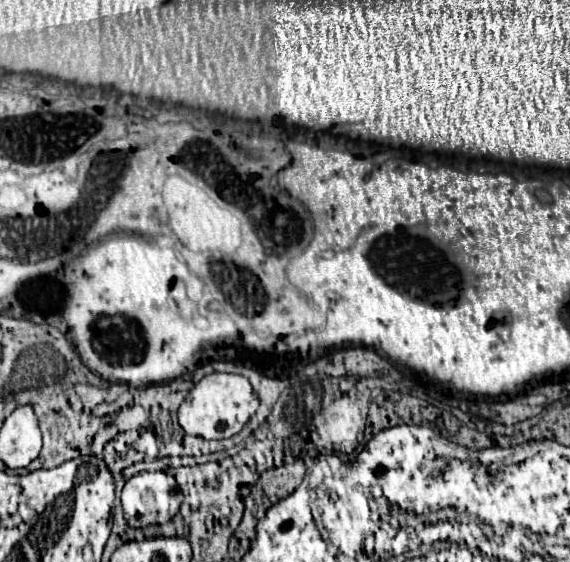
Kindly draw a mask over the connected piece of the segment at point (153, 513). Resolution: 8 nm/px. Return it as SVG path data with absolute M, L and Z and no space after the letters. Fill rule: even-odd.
M155 471L155 473L137 473L131 477L121 493L121 507L123 507L123 517L129 527L151 527L151 525L163 525L169 523L181 507L183 493L175 481L173 475Z

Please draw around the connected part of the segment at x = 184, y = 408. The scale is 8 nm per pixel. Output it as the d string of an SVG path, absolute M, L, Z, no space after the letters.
M213 373L203 377L185 397L179 407L179 425L189 435L205 437L205 439L225 439L239 433L247 419L255 413L259 399L251 391L251 383L241 375L227 375L227 373Z

